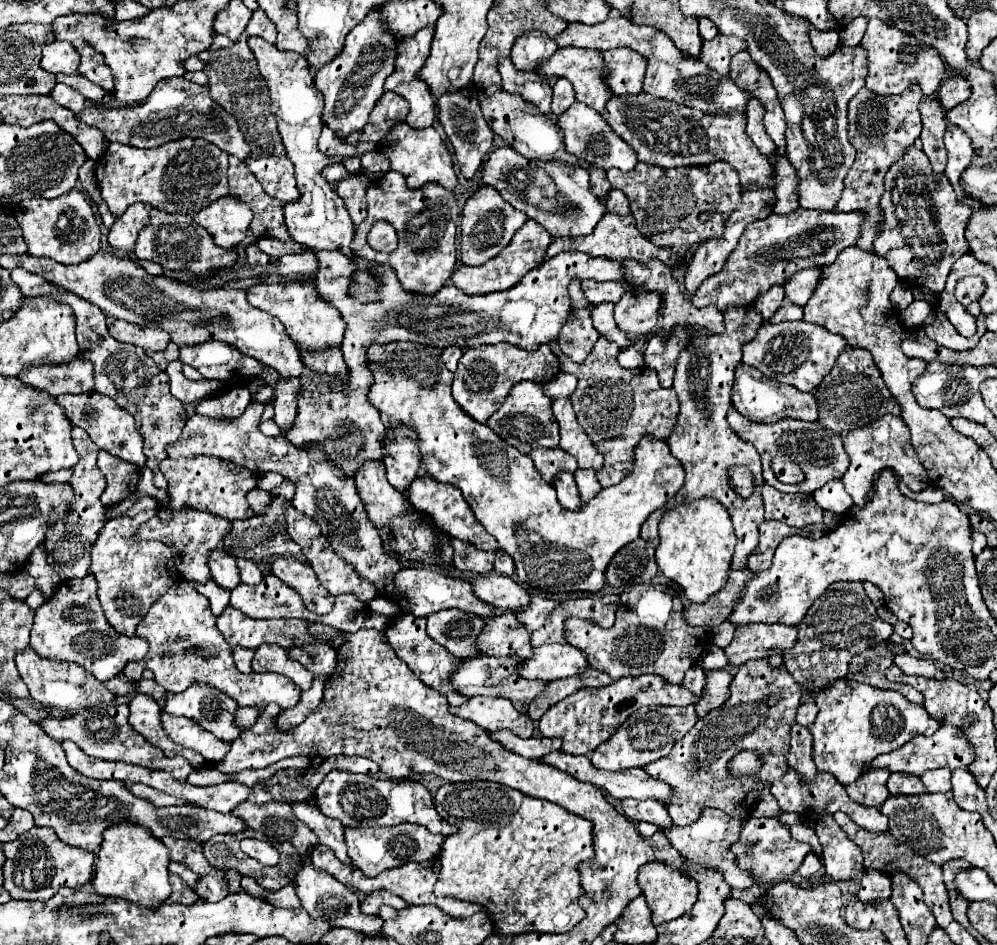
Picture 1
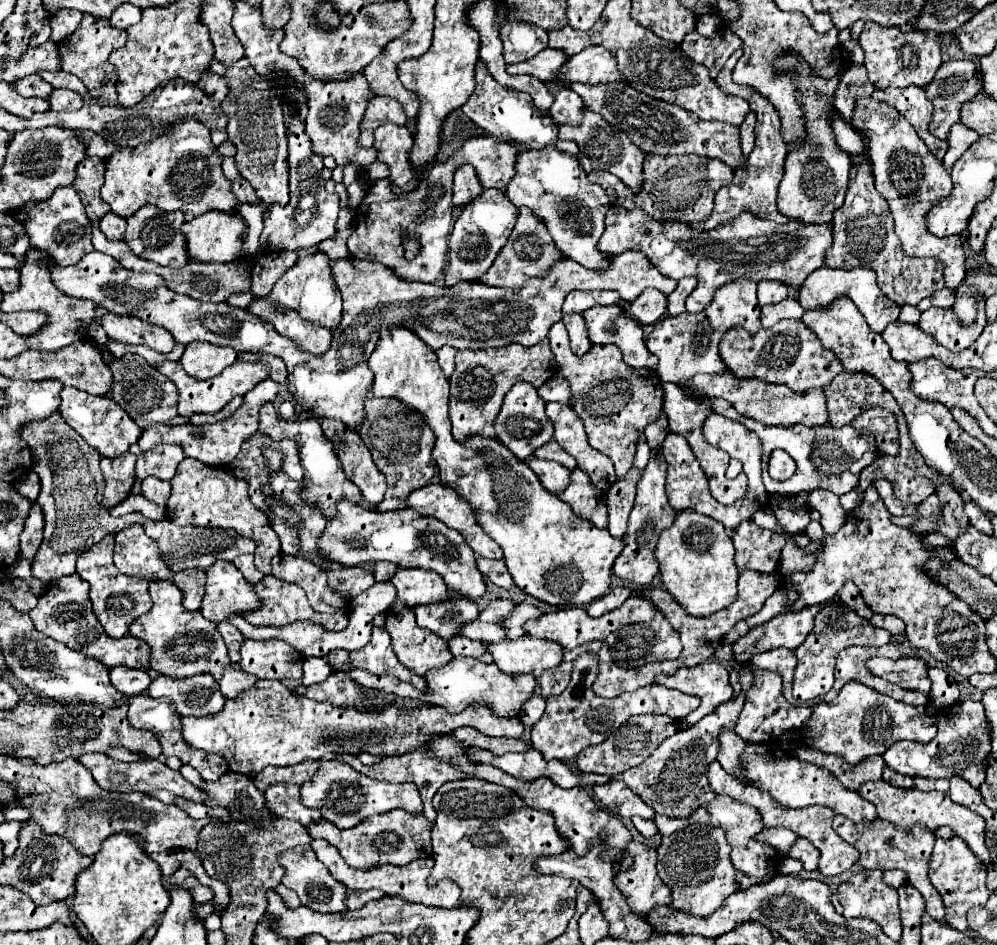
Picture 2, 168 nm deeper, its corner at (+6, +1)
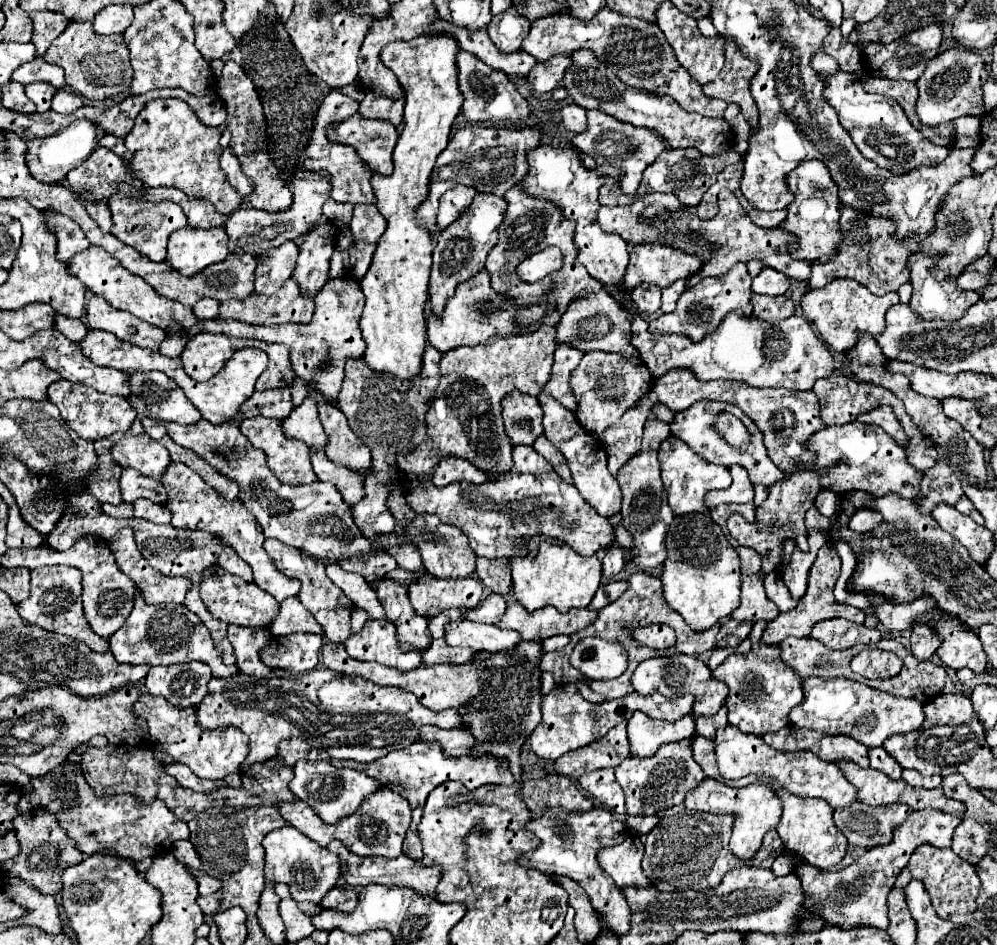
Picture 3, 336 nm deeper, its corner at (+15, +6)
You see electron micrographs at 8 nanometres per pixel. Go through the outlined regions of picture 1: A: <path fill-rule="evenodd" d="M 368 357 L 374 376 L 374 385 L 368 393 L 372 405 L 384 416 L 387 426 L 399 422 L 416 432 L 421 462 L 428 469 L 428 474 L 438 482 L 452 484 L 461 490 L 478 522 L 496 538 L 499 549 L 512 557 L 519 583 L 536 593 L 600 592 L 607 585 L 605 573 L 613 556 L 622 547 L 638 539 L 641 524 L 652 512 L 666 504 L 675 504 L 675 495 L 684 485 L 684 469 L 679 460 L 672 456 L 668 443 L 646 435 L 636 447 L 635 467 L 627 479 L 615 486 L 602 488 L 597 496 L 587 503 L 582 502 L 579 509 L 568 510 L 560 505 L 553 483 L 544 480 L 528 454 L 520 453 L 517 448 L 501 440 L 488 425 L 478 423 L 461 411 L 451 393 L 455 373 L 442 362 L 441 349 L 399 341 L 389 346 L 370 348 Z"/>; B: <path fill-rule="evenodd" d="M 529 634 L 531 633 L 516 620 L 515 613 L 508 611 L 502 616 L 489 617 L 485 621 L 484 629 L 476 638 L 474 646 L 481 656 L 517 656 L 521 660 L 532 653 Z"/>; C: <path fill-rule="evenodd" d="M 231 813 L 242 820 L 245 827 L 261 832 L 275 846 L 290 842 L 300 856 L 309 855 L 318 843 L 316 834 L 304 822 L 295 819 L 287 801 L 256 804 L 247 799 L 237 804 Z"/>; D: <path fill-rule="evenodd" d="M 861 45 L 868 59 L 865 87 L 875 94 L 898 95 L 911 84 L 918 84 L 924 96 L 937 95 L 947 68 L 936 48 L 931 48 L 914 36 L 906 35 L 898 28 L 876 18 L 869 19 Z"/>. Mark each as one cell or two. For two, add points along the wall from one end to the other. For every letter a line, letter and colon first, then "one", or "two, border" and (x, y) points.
A: one
B: one
C: one
D: one

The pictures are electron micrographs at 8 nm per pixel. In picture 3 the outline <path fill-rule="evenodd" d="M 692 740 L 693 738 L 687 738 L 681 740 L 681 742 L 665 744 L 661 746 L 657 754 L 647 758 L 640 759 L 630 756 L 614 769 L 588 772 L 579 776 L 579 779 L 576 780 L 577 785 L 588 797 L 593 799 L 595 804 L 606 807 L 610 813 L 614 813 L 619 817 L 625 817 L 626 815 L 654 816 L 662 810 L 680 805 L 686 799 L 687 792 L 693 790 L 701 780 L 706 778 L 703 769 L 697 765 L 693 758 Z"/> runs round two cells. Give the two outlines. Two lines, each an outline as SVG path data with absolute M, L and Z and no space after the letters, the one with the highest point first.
M687 738L665 744L657 754L647 758L630 756L614 768L616 780L624 790L626 815L654 816L662 810L680 805L686 799L687 792L706 778L703 769L693 758L692 740Z
M601 769L588 772L576 780L578 787L592 798L595 804L602 805L619 817L626 816L624 790L618 784L614 769Z

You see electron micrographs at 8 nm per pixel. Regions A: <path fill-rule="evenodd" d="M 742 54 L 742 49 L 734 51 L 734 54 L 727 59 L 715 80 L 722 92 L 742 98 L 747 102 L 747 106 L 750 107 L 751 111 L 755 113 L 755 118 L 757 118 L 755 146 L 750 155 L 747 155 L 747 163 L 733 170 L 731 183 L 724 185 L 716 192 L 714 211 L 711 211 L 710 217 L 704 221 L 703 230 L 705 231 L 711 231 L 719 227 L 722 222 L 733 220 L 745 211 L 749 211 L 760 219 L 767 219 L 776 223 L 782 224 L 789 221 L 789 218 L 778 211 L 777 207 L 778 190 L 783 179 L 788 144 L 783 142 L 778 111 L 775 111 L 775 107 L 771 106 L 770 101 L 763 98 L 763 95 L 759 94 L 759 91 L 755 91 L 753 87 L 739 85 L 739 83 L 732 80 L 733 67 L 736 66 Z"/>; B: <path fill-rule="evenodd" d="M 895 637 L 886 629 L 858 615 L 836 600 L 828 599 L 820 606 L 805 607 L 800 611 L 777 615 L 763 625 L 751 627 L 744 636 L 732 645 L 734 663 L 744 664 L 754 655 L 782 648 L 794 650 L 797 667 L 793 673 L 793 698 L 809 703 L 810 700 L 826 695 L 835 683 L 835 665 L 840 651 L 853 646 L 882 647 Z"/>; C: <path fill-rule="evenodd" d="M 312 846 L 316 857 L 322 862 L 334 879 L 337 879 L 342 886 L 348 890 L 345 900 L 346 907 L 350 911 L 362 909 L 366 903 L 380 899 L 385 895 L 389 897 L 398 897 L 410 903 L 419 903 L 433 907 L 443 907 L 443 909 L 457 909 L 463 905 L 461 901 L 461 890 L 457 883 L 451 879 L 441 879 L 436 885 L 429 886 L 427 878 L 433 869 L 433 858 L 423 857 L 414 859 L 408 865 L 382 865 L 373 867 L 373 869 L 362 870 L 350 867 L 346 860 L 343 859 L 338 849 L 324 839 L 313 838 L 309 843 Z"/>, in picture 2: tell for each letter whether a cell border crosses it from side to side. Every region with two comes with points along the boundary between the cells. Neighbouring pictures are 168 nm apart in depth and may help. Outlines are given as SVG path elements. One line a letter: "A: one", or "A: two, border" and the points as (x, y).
A: one
B: two, border (820, 606), (813, 617), (813, 626), (795, 650)
C: two, border (348, 891), (377, 888), (385, 894)

